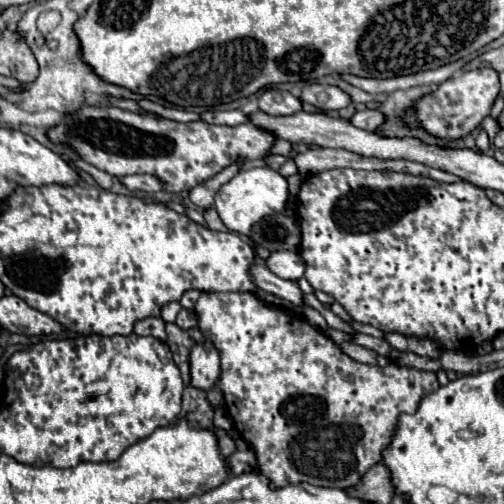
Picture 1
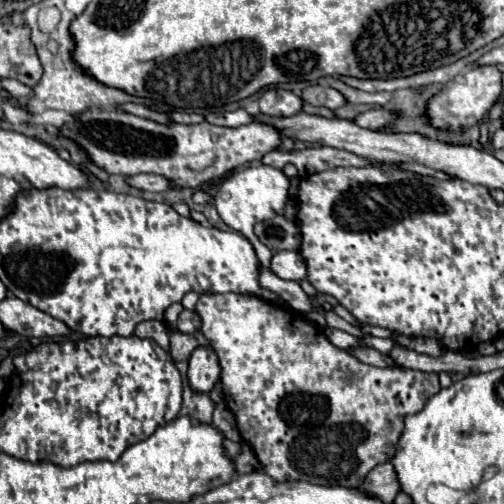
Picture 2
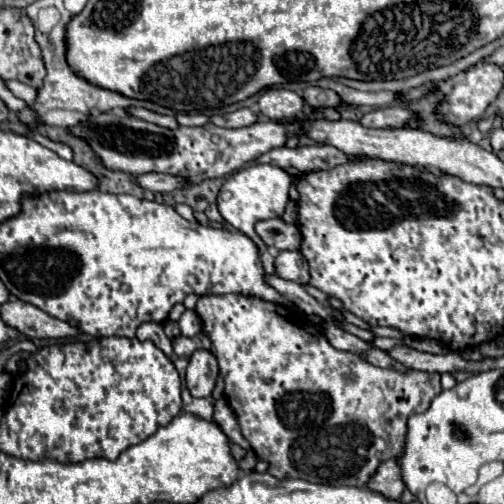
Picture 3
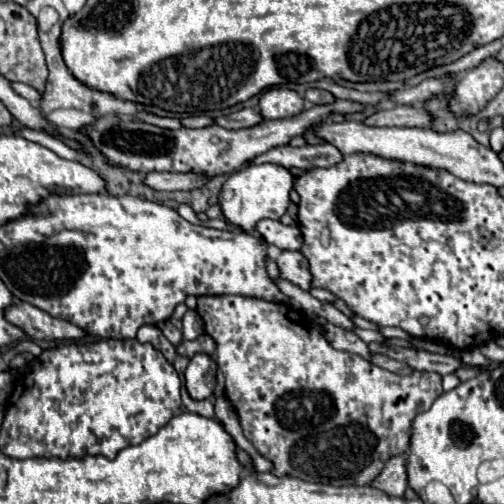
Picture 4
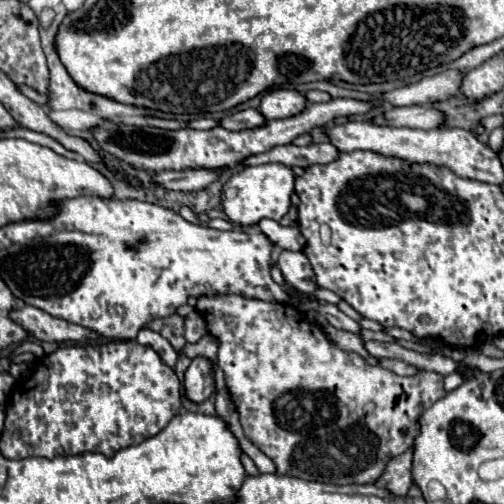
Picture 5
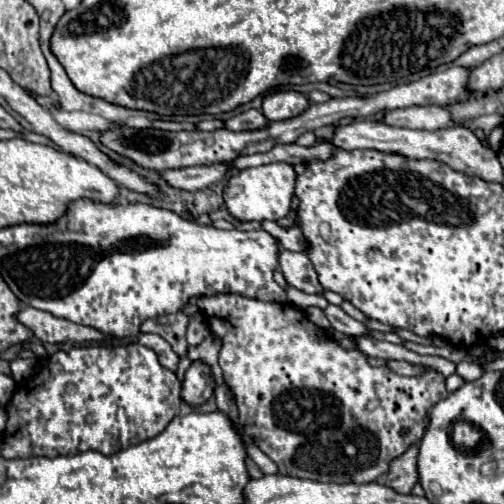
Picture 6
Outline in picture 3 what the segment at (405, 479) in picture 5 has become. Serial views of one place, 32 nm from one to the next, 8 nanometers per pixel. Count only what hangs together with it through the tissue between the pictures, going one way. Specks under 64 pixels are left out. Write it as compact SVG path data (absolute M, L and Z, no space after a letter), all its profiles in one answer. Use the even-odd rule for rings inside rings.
M392 458L392 460L386 460L384 464L380 464L380 468L370 476L366 488L372 488L374 492L388 496L388 500L396 500L404 492L404 482L400 476L398 462Z

